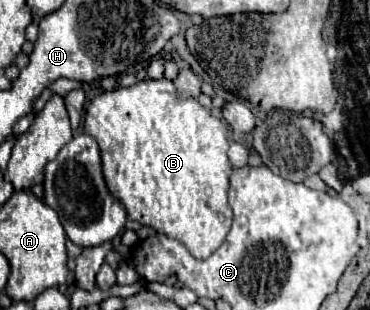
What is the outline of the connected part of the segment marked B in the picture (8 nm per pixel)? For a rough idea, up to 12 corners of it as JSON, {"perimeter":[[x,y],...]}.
{"perimeter":[[168,79],[84,131],[128,219],[208,259],[232,225],[228,125]]}

